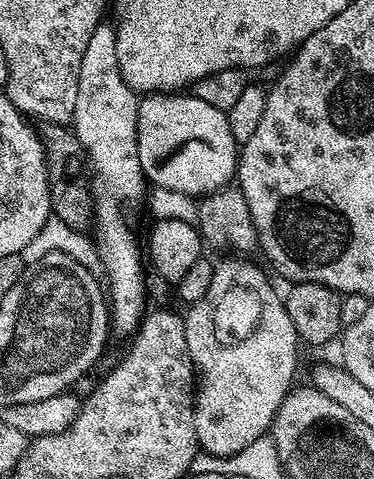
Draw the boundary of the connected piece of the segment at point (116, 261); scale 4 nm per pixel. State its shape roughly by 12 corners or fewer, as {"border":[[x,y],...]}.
{"border":[[95,27],[71,128],[91,166],[95,244],[114,322],[147,312],[129,208],[147,193],[138,94]]}

